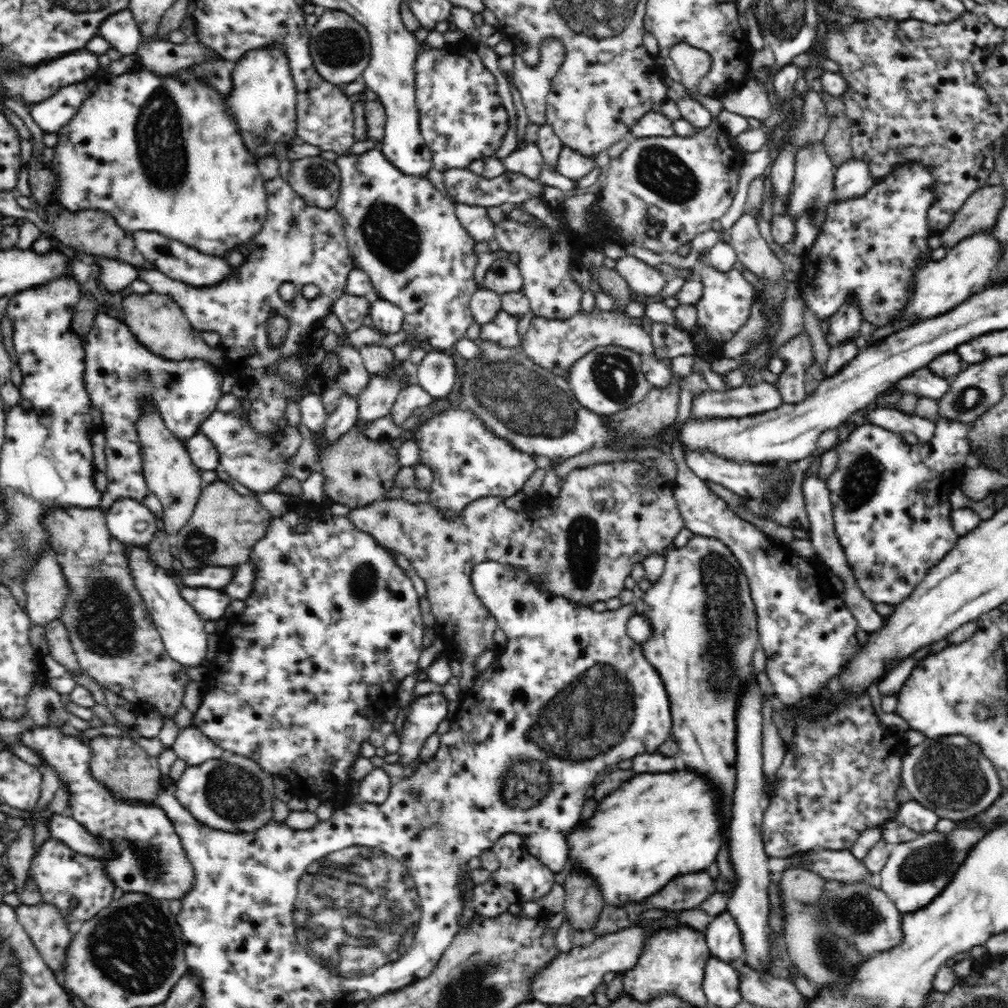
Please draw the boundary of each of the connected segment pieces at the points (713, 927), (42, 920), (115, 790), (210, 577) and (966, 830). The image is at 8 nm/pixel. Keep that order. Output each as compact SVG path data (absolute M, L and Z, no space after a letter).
M724 912L716 916L704 933L712 957L731 964L744 956L742 935L730 913Z
M43 901L32 906L20 904L15 908L15 913L45 963L50 969L63 972L66 952L74 934L70 922L65 922L53 904Z
M100 735L95 739L82 739L92 749L90 771L92 776L105 786L111 795L118 800L139 800L139 802L155 803L160 790L161 775L159 762L140 747L131 737Z
M206 566L200 570L184 569L177 577L181 585L188 587L208 587L222 590L234 578L235 569L224 566Z
M960 824L954 832L948 834L933 831L919 835L908 843L891 846L890 857L881 870L881 890L895 904L900 914L910 914L928 906L952 883L960 864L964 864L975 845L990 832L983 826L973 828L969 824Z

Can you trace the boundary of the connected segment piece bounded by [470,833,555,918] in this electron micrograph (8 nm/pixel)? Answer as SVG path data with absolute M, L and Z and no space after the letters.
M511 833L501 836L492 850L498 856L499 867L492 872L487 882L473 889L470 902L477 914L484 918L496 918L507 912L510 904L521 905L524 902L532 902L532 900L538 901L552 891L555 886L555 873L530 855L521 835Z

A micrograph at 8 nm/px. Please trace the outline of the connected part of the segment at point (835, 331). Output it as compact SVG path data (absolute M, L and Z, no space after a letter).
M848 295L845 298L845 303L828 320L830 326L829 332L826 334L826 341L830 348L838 346L840 342L860 339L860 324L863 318L858 299Z

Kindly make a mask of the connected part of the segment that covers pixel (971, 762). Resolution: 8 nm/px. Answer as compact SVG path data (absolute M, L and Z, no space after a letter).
M962 735L925 738L922 744L908 748L902 757L901 777L916 802L952 821L964 821L984 812L1001 796L1002 784L994 763Z

